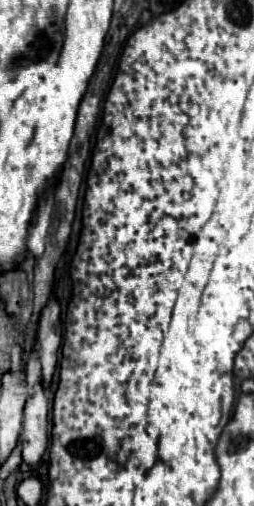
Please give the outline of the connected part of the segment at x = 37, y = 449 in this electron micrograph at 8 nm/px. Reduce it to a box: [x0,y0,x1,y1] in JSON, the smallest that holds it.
[22,385,48,465]

